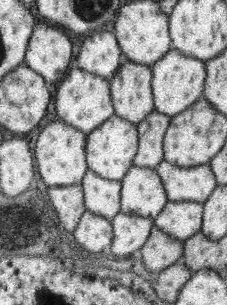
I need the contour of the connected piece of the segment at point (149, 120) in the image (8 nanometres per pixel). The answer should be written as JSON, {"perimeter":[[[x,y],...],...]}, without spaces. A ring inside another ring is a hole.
{"perimeter":[[[154,110],[138,124],[141,133],[141,144],[138,155],[133,157],[133,165],[143,168],[156,169],[162,161],[162,139],[164,131],[169,129],[170,116]]]}

